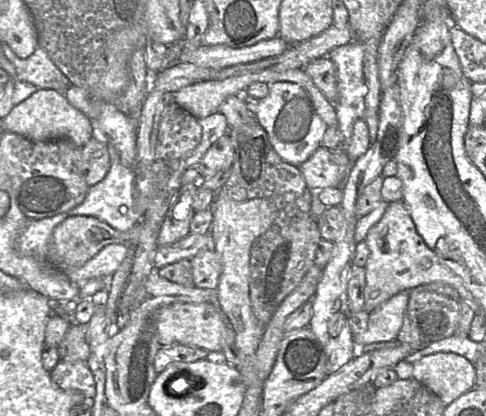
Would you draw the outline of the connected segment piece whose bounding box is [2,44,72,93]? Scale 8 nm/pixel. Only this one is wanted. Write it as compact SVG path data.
M2 44L4 55L13 63L16 70L16 80L37 86L43 89L54 89L61 93L72 85L70 80L54 64L46 50L36 48L26 58L17 56L7 45Z

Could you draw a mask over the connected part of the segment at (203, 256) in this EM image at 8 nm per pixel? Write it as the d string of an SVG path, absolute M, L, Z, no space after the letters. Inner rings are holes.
M209 247L202 250L191 260L193 287L203 289L217 289L222 273L219 255Z

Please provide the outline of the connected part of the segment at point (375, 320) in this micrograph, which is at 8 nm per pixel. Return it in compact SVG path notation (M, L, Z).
M405 290L376 307L369 314L366 331L356 337L356 345L396 340L408 302L409 290Z

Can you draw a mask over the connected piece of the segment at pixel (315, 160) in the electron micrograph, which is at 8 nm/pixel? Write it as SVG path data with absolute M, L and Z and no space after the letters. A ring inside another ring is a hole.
M321 145L300 165L301 173L312 191L342 186L350 170L347 153L332 152Z

